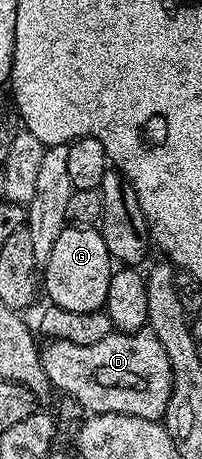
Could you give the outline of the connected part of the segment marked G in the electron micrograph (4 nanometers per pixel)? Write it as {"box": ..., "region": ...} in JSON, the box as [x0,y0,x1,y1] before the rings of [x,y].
{"box":[44,225,112,313],"region":[[[67,225],[60,237],[56,237],[56,245],[52,245],[52,253],[46,258],[44,270],[46,295],[53,306],[72,309],[72,313],[88,313],[105,308],[112,260],[102,240],[101,230]]]}

